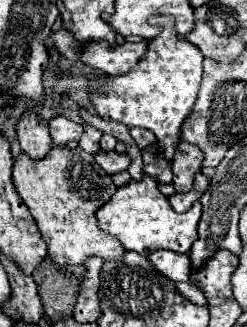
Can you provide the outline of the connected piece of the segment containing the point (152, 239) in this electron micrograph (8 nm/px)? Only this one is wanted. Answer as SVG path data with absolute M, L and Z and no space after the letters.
M143 176L139 182L131 180L127 186L117 188L115 196L97 212L99 228L115 236L127 250L147 256L155 250L171 250L177 254L187 254L191 244L197 240L197 224L201 218L201 202L195 202L187 212L177 214L167 196L159 192L159 182L151 176Z

